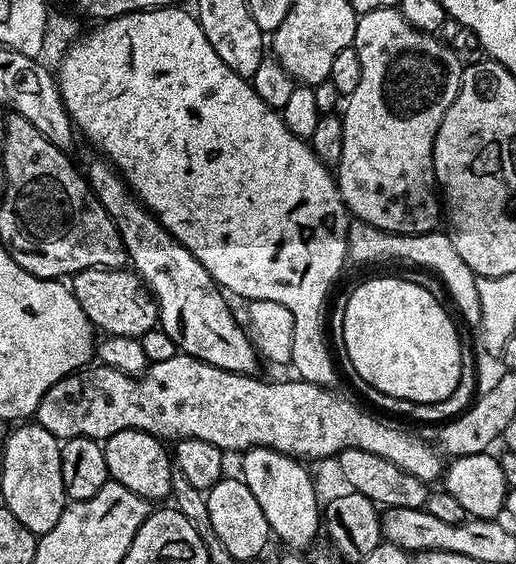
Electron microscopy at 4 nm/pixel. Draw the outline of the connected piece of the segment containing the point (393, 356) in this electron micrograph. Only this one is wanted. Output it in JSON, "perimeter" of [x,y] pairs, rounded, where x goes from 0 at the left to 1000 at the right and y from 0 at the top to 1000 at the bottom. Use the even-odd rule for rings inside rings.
{"perimeter":[[[721,491],[702,500],[684,520],[676,518],[672,530],[657,603],[667,606],[667,626],[684,658],[717,688],[731,690],[744,704],[824,718],[864,707],[864,700],[888,686],[895,665],[895,598],[884,592],[884,576],[860,550],[859,537],[826,507],[783,491]]]}

